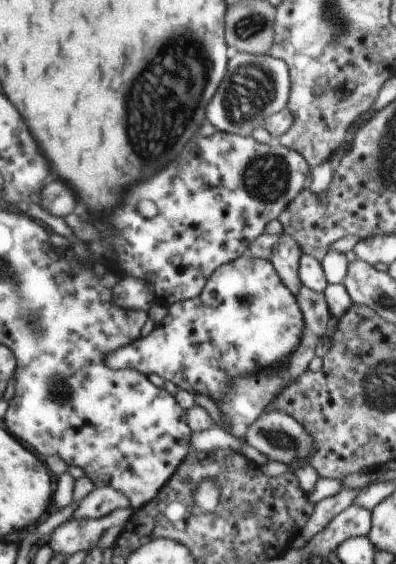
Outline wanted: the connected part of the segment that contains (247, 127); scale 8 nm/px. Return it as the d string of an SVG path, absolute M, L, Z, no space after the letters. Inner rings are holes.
M236 52L231 58L231 78L223 82L223 90L215 94L215 102L207 106L207 120L217 131L237 135L252 135L252 130L262 127L273 114L286 109L289 104L292 79L290 68L275 56Z

